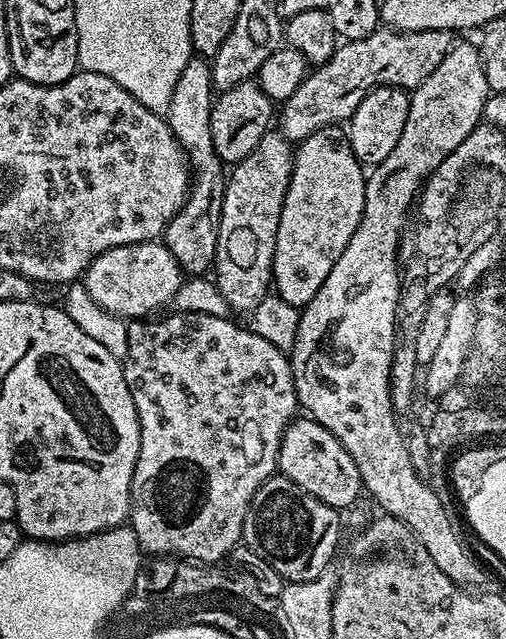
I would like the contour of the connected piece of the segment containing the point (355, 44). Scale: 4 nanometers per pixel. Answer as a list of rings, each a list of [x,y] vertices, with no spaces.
[[[383,25],[379,30],[369,33],[364,39],[352,39],[343,41],[336,46],[333,57],[329,61],[318,64],[308,74],[307,78],[293,89],[293,93],[287,99],[282,100],[280,109],[277,111],[278,130],[287,139],[301,141],[309,137],[317,129],[342,124],[350,120],[351,115],[365,101],[365,97],[375,87],[402,87],[414,89],[445,61],[445,53],[449,53],[453,46],[453,35],[449,31],[392,31],[390,27]]]

